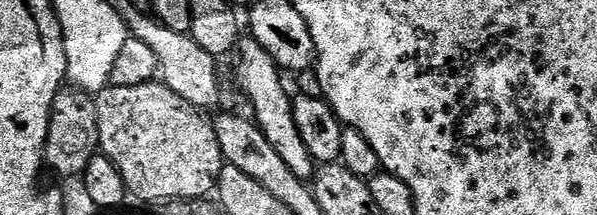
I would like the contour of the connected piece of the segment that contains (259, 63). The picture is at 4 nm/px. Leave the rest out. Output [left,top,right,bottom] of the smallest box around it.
[236,36,315,183]

